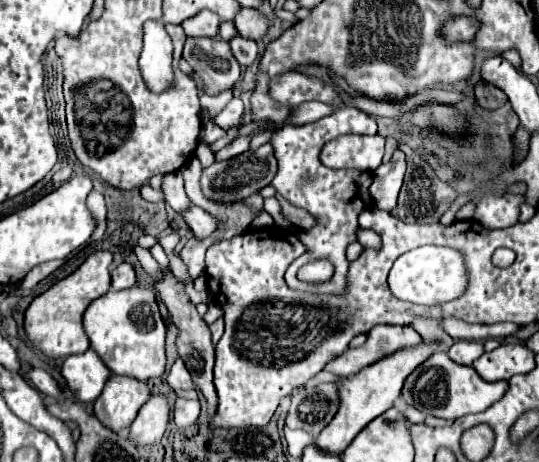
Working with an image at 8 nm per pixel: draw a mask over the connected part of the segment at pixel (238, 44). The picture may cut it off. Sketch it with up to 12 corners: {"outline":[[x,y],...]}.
{"outline":[[242,36],[230,40],[234,58],[242,68],[260,56],[254,40]]}

